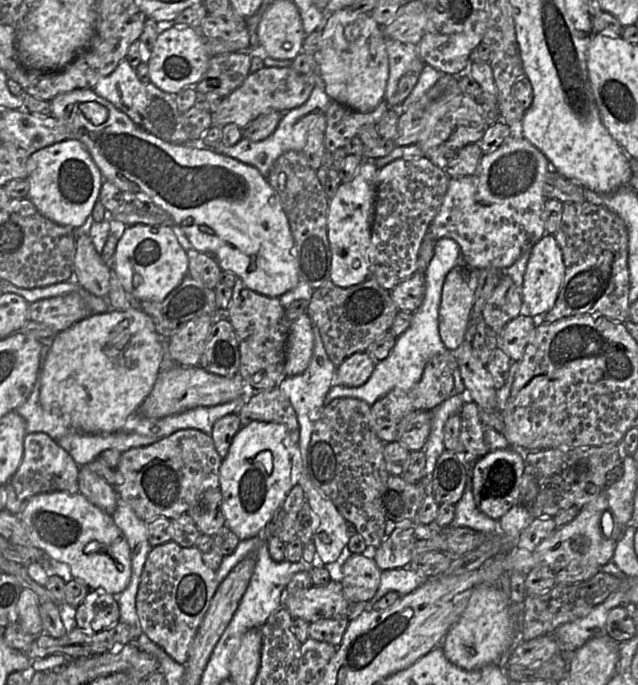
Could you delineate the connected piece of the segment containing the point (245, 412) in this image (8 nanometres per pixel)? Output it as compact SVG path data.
M278 388L254 393L241 406L237 414L242 426L246 426L252 421L283 424L289 435L289 445L297 446L299 443L300 433L296 412Z

